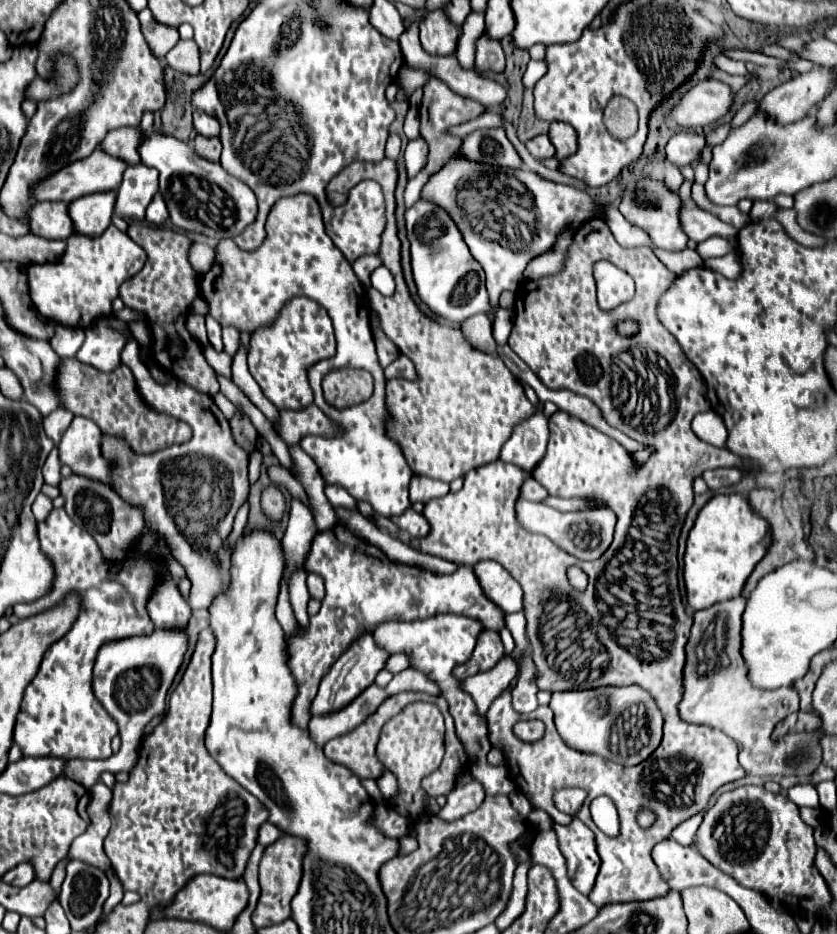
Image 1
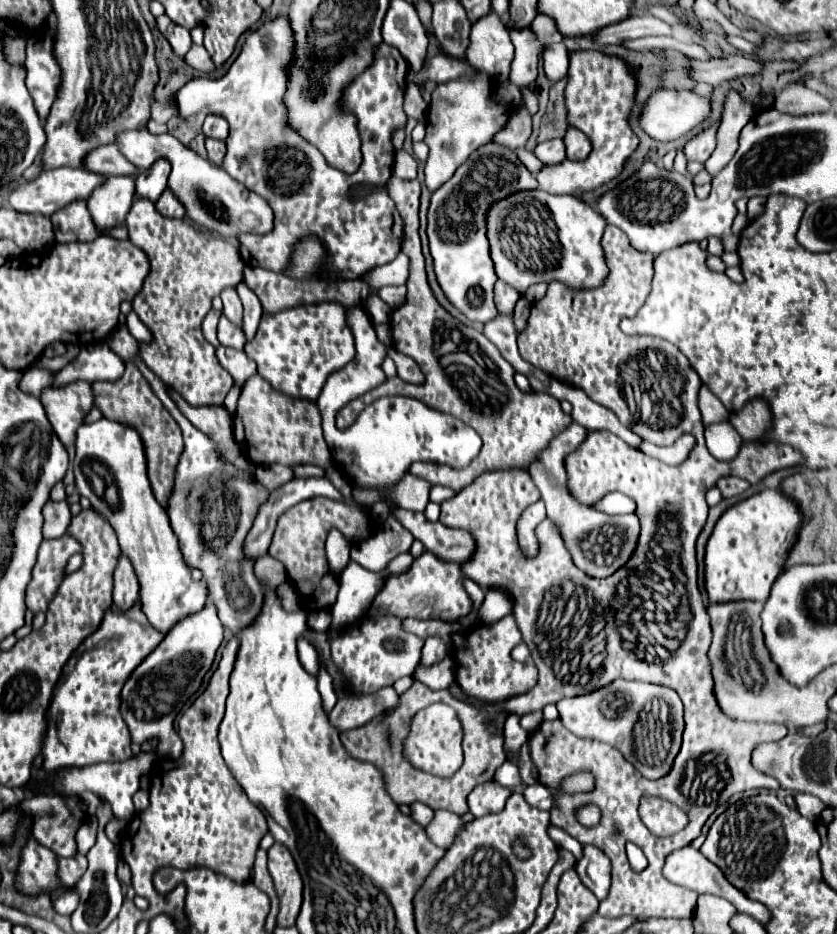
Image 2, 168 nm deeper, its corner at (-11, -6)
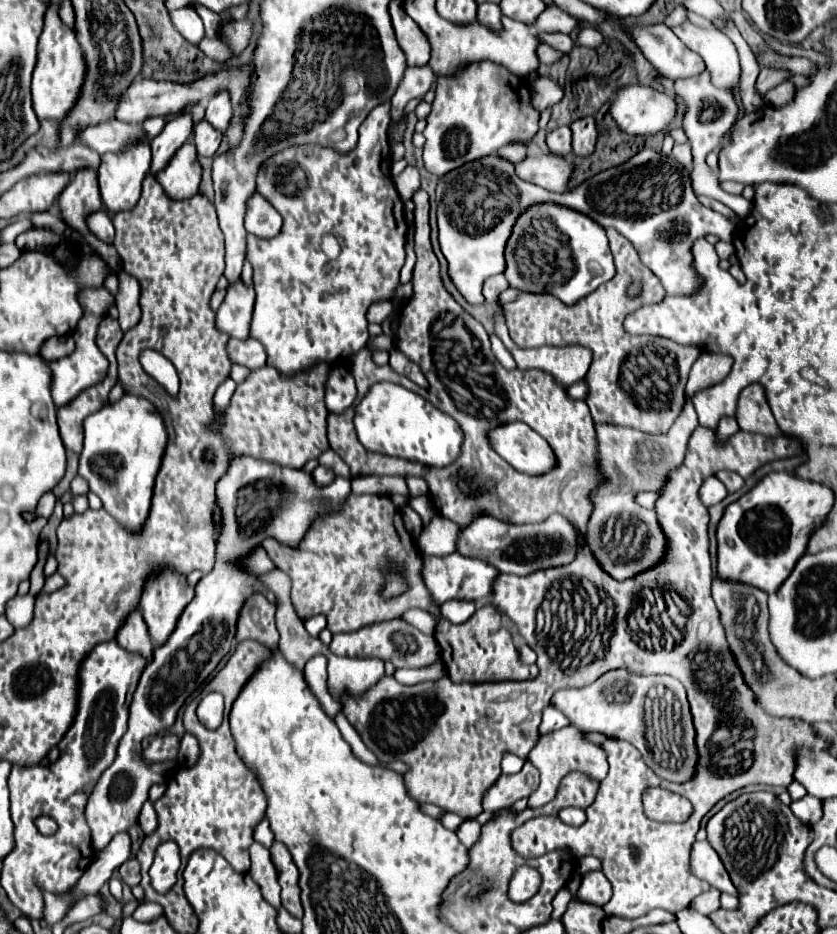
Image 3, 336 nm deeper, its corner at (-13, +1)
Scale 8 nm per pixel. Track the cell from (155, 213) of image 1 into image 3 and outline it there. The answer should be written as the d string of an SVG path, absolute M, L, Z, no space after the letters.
M186 142L168 162L164 170L156 174L156 180L162 184L170 198L190 198L198 192L202 180L202 166L198 162L192 142Z

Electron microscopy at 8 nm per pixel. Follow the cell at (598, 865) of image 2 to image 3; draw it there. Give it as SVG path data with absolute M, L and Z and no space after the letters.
M588 872L582 878L582 884L578 888L576 898L586 904L604 906L612 898L612 886L604 872Z

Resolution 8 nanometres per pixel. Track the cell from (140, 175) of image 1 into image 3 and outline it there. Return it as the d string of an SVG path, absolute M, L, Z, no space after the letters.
M182 112L166 122L164 130L150 142L152 144L152 168L150 168L150 172L152 174L160 172L170 162L170 158L176 154L176 150L190 138L192 126L194 126L194 122L192 122L190 112Z

